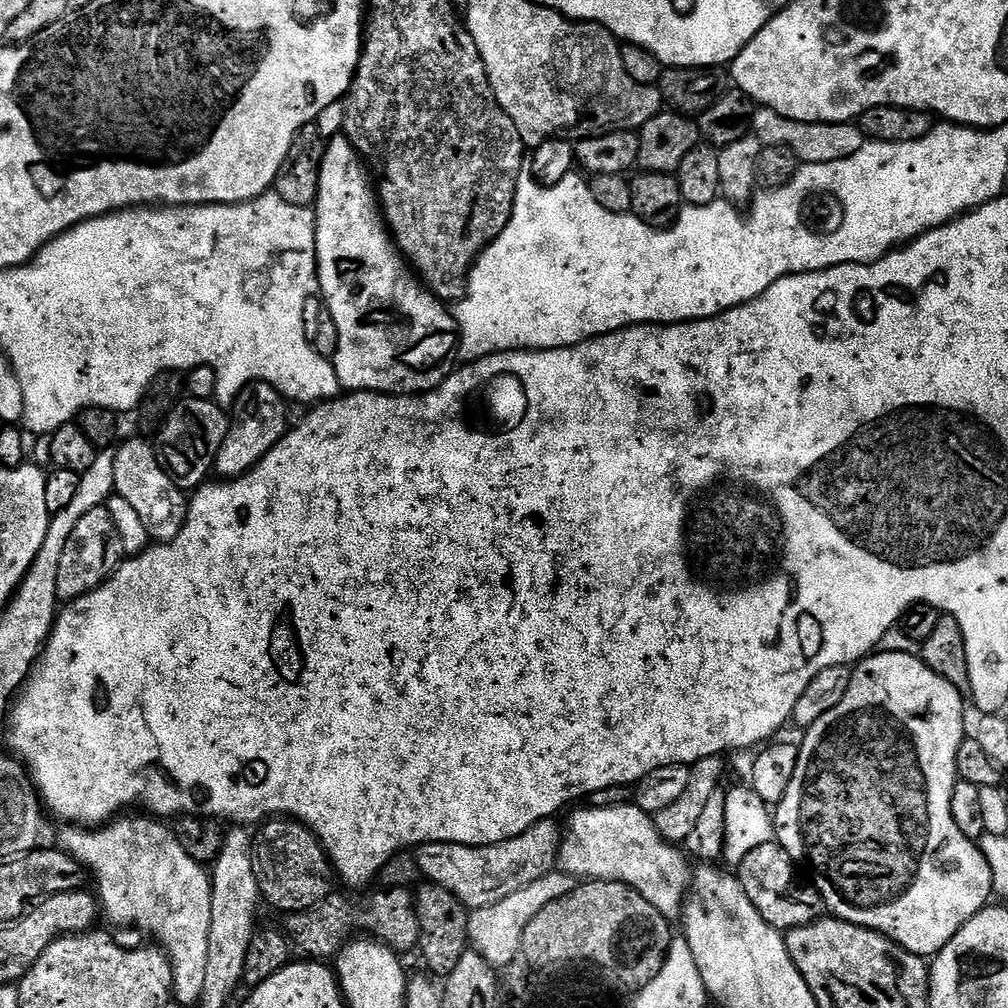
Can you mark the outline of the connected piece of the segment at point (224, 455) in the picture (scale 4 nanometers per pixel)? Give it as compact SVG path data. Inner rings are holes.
M256 381L240 392L230 412L232 416L226 436L214 460L221 479L236 479L255 468L258 461L290 431L287 407L289 408L289 405L283 394L268 383Z

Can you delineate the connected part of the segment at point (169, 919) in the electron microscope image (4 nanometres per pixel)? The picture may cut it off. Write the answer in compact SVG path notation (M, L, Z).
M124 814L119 818L113 819L111 822L93 827L91 830L85 830L80 826L64 826L60 832L59 847L63 851L71 854L73 859L80 863L81 868L92 872L96 875L96 884L100 887L98 891L98 900L102 905L103 911L108 912L112 916L136 916L136 924L140 928L145 928L150 935L156 936L155 943L159 945L163 951L167 952L168 960L172 963L172 994L175 1003L199 1005L202 998L202 990L206 987L206 962L209 961L210 955L210 906L212 905L212 878L209 869L203 864L194 862L194 858L190 858L190 854L186 854L186 850L182 850L182 842L178 842L175 831L171 827L168 828L167 823L161 822L159 819L153 818L148 814L136 814L140 816L128 816L132 814Z

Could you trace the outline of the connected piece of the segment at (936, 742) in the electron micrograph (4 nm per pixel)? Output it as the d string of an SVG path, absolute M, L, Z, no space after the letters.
M876 652L865 656L852 668L849 689L838 706L834 706L828 714L823 714L818 722L814 722L803 733L804 741L799 741L798 744L798 770L794 770L790 790L786 790L786 794L774 808L775 839L786 850L786 854L790 854L797 866L812 875L812 887L820 891L825 909L835 919L857 924L871 932L881 932L901 948L925 958L935 957L937 952L941 952L950 942L950 938L954 938L954 934L958 934L958 930L962 930L962 926L966 926L966 922L974 918L974 914L989 907L993 899L990 866L979 843L964 837L962 830L958 830L954 822L954 814L950 814L950 798L958 779L958 746L962 746L966 738L964 700L962 693L950 686L946 678L938 678L938 674L934 674L934 670L930 670L930 666L926 666L919 655Z

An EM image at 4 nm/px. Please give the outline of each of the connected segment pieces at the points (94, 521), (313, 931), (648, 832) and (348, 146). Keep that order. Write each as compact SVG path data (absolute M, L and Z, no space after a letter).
M107 509L90 510L90 514L76 520L74 534L70 534L70 542L66 542L66 550L62 553L62 562L58 565L58 601L71 602L93 592L116 573L125 559L122 538Z
M384 888L379 891L365 904L359 904L348 896L333 894L310 910L289 915L286 932L293 949L309 961L328 962L340 955L341 948L353 939L352 931L360 927L397 954L415 953L420 947L420 918L416 913L415 895L407 888Z
M635 803L594 808L585 806L568 820L560 842L559 867L589 881L617 880L628 884L665 914L679 913L690 888L689 857L669 844L657 830L653 817Z
M337 134L336 137L329 139L327 141L324 157L322 158L322 170L320 171L320 181L318 182L318 194L316 195L316 203L314 205L314 211L316 214L316 275L320 278L320 291L319 295L321 297L324 296L324 300L326 303L326 311L330 313L330 315L334 318L334 326L338 326L338 350L336 351L334 357L334 363L336 365L336 376L340 379L341 389L351 390L354 392L383 392L390 396L418 396L422 392L429 392L430 390L434 390L436 387L444 381L449 374L449 369L453 367L452 364L452 356L454 360L454 353L458 348L458 329L456 327L456 318L455 315L450 311L449 305L445 303L445 301L440 300L436 297L433 292L429 292L427 288L424 287L423 283L418 279L415 271L410 267L407 259L402 255L399 248L396 247L396 241L392 238L392 233L385 221L384 213L381 209L380 202L378 199L377 189L374 187L373 177L370 175L369 169L367 167L364 168L362 165L362 157L359 152L356 151L354 145L348 141L347 136L343 134Z

